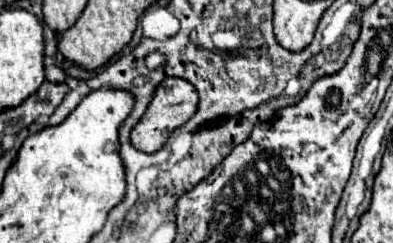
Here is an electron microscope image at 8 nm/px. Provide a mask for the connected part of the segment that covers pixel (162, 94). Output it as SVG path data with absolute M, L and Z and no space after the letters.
M165 78L157 86L157 90L155 90L155 94L153 94L153 98L151 98L147 110L145 110L145 114L141 116L141 120L137 122L137 126L133 126L131 136L129 136L131 144L137 150L147 152L147 154L157 152L167 142L169 134L195 114L197 100L199 100L199 96L197 96L197 90L195 90L193 84L189 84L183 78Z

